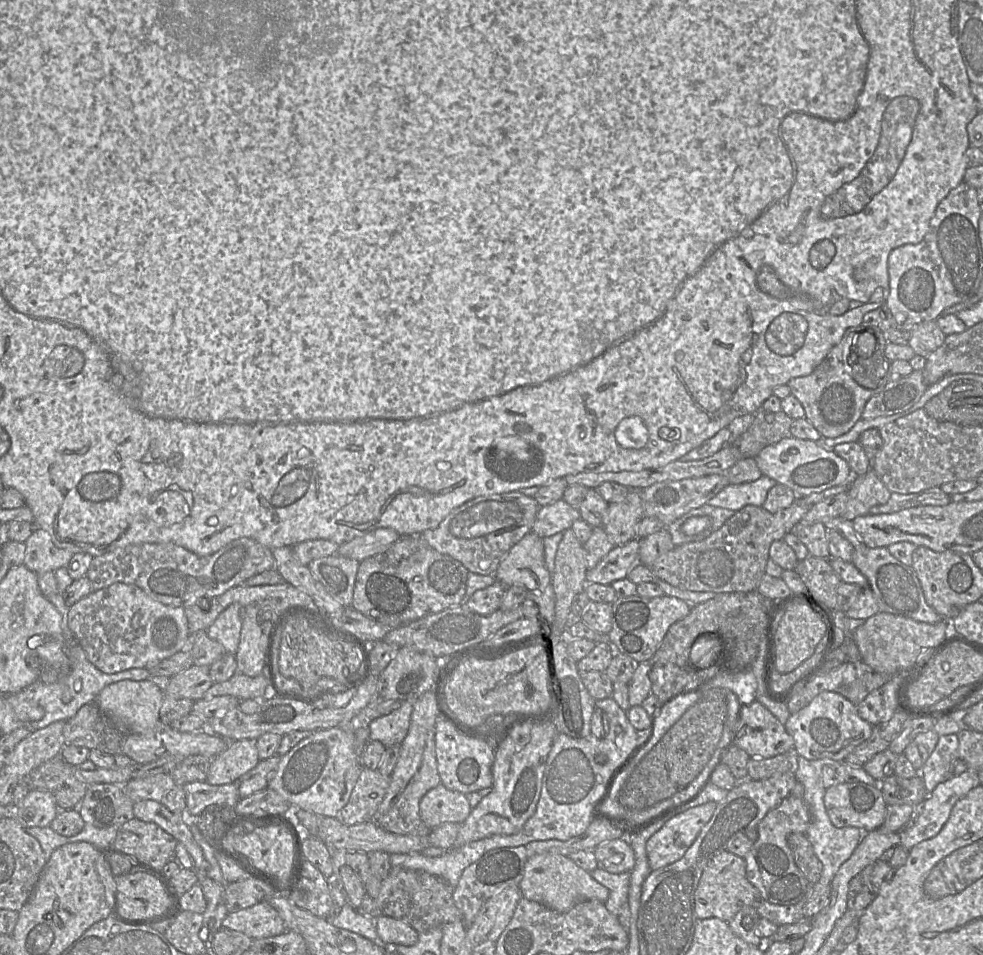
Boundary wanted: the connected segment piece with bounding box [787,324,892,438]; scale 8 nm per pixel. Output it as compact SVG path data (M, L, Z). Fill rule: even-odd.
M860 324L849 327L841 341L834 346L824 360L808 376L797 377L788 382L792 394L803 406L805 418L823 438L836 438L848 433L862 419L867 401L879 394L890 380L891 361L884 354L887 341L878 328ZM873 334L876 350L869 358L861 358L856 352L857 336Z

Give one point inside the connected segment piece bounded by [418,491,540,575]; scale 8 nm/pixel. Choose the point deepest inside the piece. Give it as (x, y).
(479, 533)

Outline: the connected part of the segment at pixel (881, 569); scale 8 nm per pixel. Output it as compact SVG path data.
M864 544L854 547L851 563L867 578L880 612L910 618L918 622L935 624L943 618L930 607L924 597L921 584L911 566L894 558L887 548L870 548Z

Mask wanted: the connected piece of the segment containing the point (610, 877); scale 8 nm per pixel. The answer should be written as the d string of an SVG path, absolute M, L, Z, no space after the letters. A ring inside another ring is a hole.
M596 868L590 874L597 882L609 890L609 897L604 905L610 913L618 916L621 907L628 904L630 873L612 874Z

